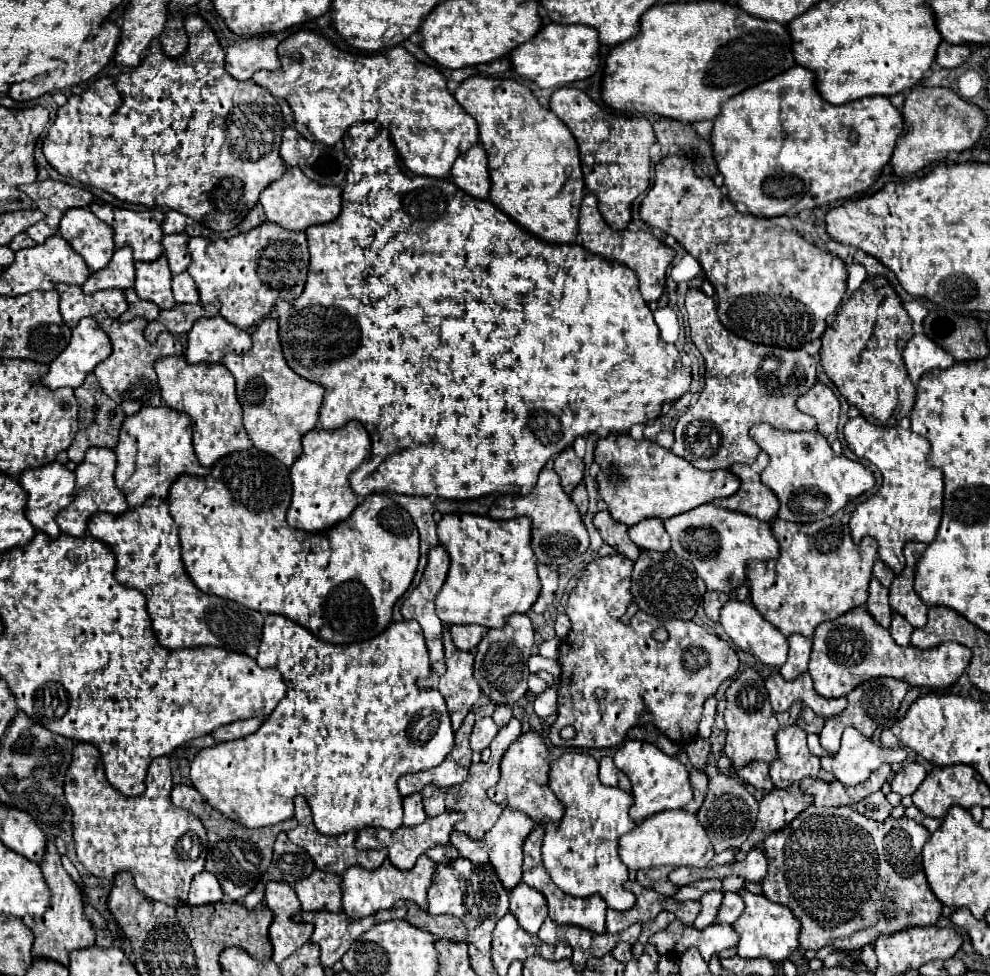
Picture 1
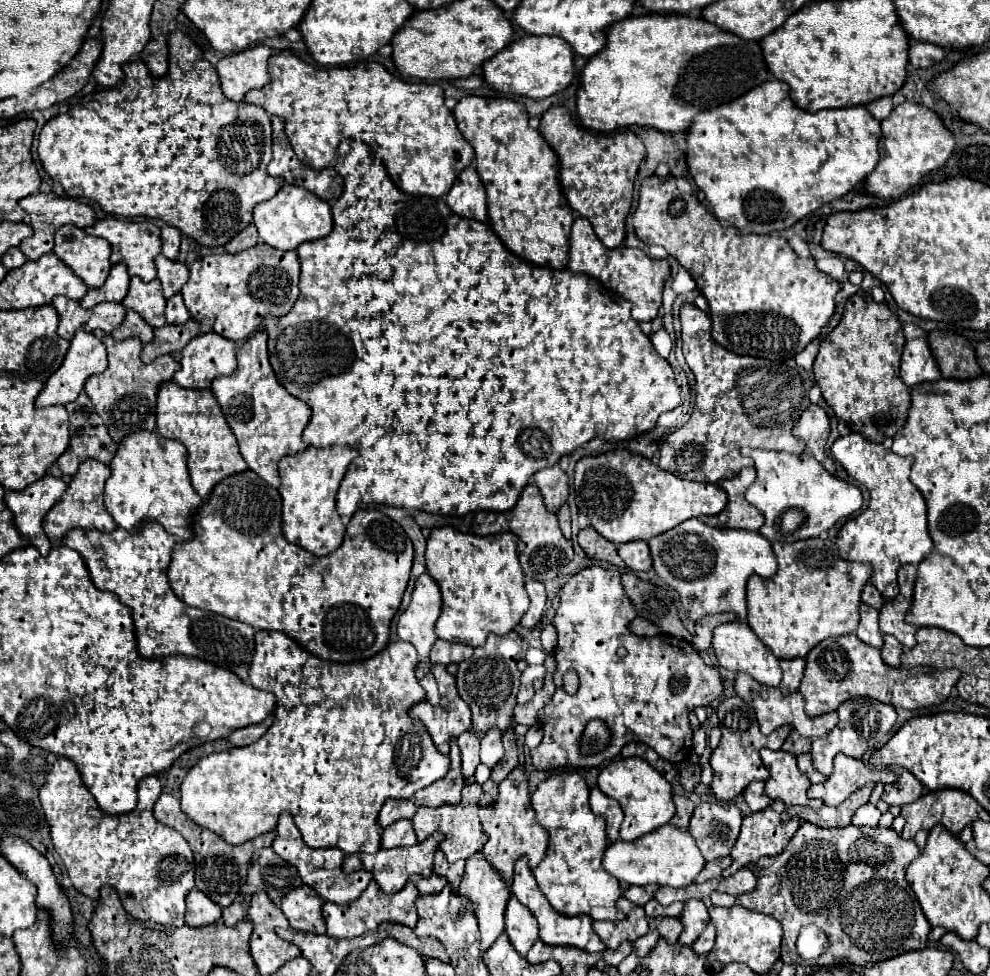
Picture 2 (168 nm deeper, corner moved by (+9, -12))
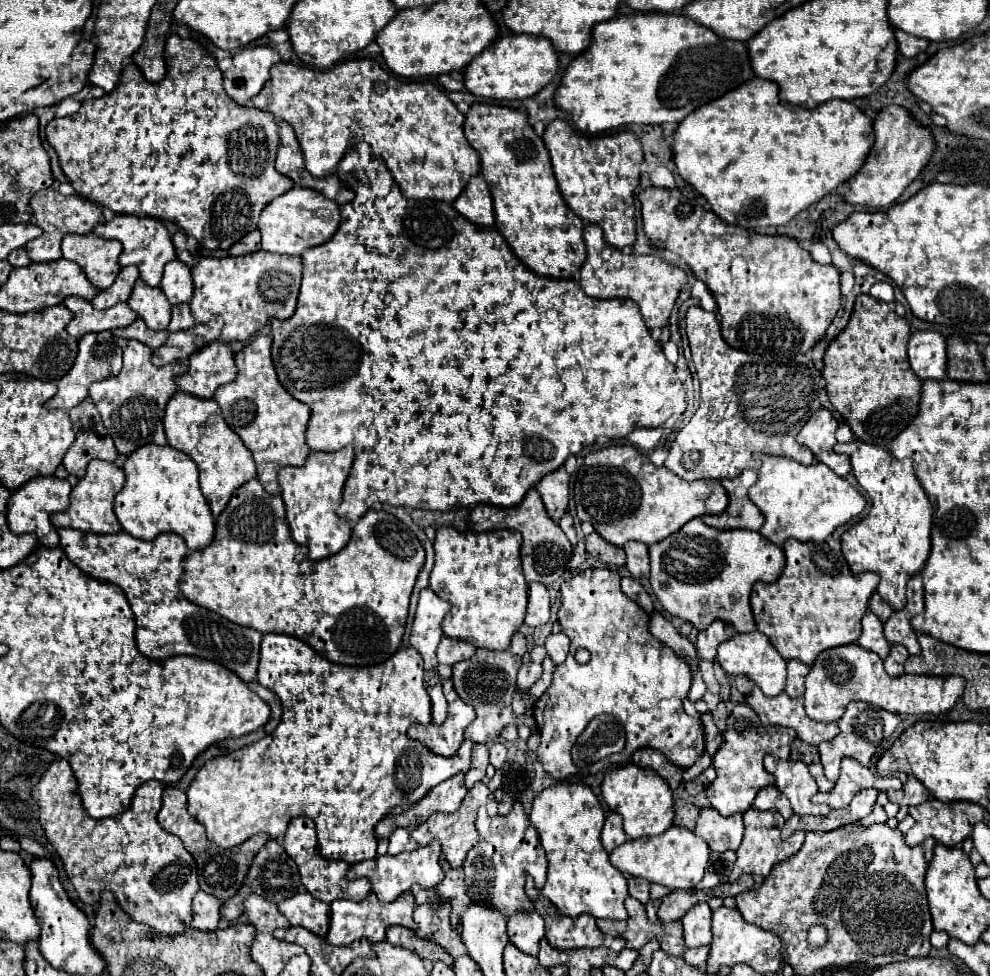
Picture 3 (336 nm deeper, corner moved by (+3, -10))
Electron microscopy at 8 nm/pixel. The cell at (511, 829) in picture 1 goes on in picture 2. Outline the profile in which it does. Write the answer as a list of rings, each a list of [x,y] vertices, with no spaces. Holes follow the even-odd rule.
[[[475,852],[471,858],[467,858],[467,868],[465,868],[463,882],[459,886],[459,894],[467,896],[475,906],[475,914],[481,930],[481,954],[483,954],[505,928],[503,914],[505,914],[507,900],[511,898],[511,886],[505,884],[505,880],[501,880],[501,876],[497,876],[497,872],[493,872],[493,868],[485,864],[485,860],[481,860],[481,852]]]

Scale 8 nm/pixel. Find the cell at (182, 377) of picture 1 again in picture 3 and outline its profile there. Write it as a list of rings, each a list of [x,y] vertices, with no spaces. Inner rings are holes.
[[[177,392],[165,408],[165,434],[167,442],[173,448],[185,452],[197,464],[201,492],[207,498],[215,518],[225,510],[231,494],[239,486],[243,486],[251,478],[257,478],[251,452],[247,450],[247,446],[243,446],[243,442],[239,442],[239,436],[223,422],[223,414],[215,400],[201,400],[193,398],[191,394]]]

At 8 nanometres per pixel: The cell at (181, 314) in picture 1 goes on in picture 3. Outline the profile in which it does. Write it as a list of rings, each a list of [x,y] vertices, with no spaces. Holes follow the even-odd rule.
[[[197,324],[191,330],[183,332],[171,332],[167,342],[153,352],[153,364],[165,366],[175,360],[185,360],[193,352],[201,350],[203,346],[215,342],[221,336],[221,328],[215,324]]]

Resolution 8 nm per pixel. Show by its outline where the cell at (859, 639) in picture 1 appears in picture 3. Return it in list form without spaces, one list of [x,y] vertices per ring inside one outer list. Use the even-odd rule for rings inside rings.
[[[859,644],[831,648],[819,654],[805,678],[805,712],[817,722],[837,722],[847,704],[863,700],[895,714],[941,714],[955,706],[965,690],[965,680],[959,676],[897,676],[891,678],[883,670],[883,660],[875,652],[863,650]]]

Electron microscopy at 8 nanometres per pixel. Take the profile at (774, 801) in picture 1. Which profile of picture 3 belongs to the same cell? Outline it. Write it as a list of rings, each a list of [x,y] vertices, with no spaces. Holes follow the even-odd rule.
[[[751,808],[743,814],[743,822],[745,822],[745,836],[743,836],[741,848],[737,850],[737,862],[729,876],[729,882],[737,880],[741,874],[751,874],[751,876],[757,874],[761,878],[767,878],[767,874],[771,874],[775,864],[791,858],[803,846],[805,832],[795,832],[789,840],[781,840],[781,828],[783,828],[785,820],[779,812],[759,812],[755,808]]]

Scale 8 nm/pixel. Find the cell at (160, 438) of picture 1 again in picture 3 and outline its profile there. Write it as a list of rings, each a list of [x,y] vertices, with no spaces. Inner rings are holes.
[[[147,444],[127,456],[123,472],[127,482],[115,496],[115,514],[127,534],[153,540],[157,534],[175,532],[183,536],[189,550],[201,550],[213,542],[215,518],[199,490],[197,466],[187,454],[171,446]]]

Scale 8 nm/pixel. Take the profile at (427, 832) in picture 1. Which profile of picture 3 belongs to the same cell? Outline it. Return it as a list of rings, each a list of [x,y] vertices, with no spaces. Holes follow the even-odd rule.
[[[431,842],[429,846],[417,848],[415,852],[403,852],[397,856],[385,854],[373,858],[373,862],[365,860],[359,864],[353,864],[347,872],[347,878],[367,878],[373,884],[373,894],[379,898],[379,902],[391,902],[399,894],[407,892],[413,884],[419,884],[421,888],[435,888],[443,880],[443,870],[439,866],[439,856],[441,856],[441,846],[437,842]]]

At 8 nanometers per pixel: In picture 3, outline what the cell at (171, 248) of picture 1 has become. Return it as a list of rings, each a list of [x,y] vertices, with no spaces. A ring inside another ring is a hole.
[[[171,260],[165,266],[165,274],[161,280],[161,290],[171,306],[187,304],[193,298],[193,280],[191,268],[179,260]]]

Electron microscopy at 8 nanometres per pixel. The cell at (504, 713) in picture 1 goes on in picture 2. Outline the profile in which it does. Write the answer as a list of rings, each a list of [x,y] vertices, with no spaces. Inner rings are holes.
[[[489,728],[485,736],[481,738],[481,762],[489,768],[493,768],[497,762],[503,760],[503,744],[501,744],[501,732],[497,728]]]

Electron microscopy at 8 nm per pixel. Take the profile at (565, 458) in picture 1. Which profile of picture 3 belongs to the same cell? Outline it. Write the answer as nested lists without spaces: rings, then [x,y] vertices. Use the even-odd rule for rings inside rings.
[[[559,468],[553,474],[543,476],[541,482],[537,482],[535,490],[541,494],[551,520],[559,522],[559,518],[567,510],[569,500],[569,474],[565,472],[565,468]]]

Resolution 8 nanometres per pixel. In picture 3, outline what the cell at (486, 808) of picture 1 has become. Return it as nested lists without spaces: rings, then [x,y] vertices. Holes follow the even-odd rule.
[[[477,782],[475,788],[471,788],[461,804],[461,808],[453,814],[431,814],[431,818],[427,822],[423,822],[421,826],[417,826],[413,832],[411,832],[411,838],[419,844],[419,846],[427,846],[429,842],[437,840],[443,848],[443,856],[447,858],[447,862],[451,864],[451,868],[461,868],[463,866],[463,860],[467,856],[467,852],[479,842],[479,832],[475,828],[475,818],[477,818],[477,810],[485,806],[487,808],[487,814],[489,816],[495,816],[497,814],[497,802],[493,798],[493,792],[483,784],[483,782]]]

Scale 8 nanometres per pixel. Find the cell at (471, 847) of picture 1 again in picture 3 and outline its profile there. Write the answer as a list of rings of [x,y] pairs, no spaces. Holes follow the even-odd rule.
[[[441,858],[441,868],[445,872],[445,880],[435,888],[435,894],[439,894],[439,902],[449,902],[451,904],[451,924],[459,928],[459,916],[463,910],[471,904],[471,900],[465,894],[465,880],[463,880],[463,870],[457,868],[453,870],[445,858]]]

